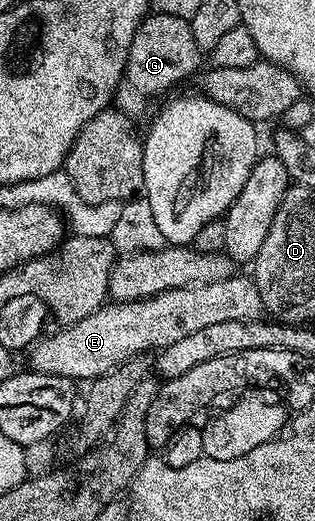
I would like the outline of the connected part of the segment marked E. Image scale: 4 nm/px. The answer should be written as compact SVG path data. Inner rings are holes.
M237 272L222 282L199 282L195 286L164 290L140 302L103 305L74 326L62 326L54 329L54 334L46 333L38 338L28 351L29 362L33 365L30 367L38 374L92 380L111 372L129 358L149 352L145 350L160 352L183 340L183 336L192 336L211 324L227 320L262 320L265 313L256 282Z

